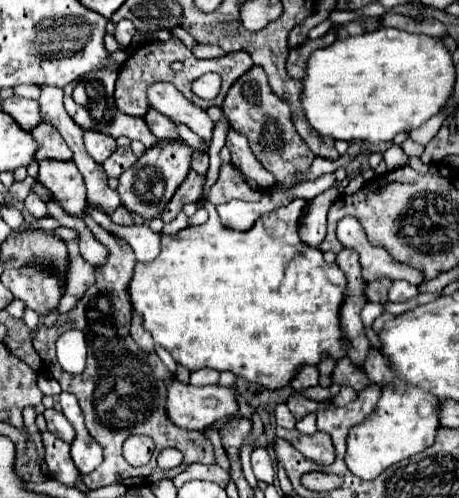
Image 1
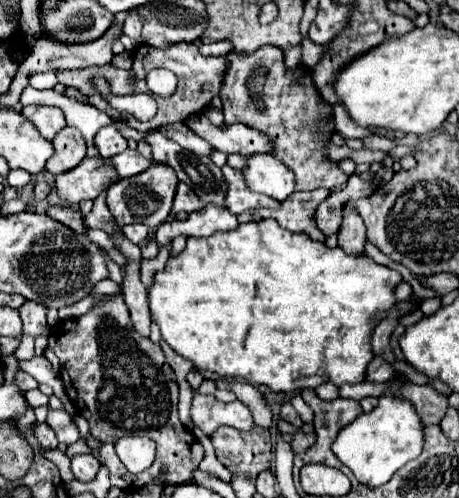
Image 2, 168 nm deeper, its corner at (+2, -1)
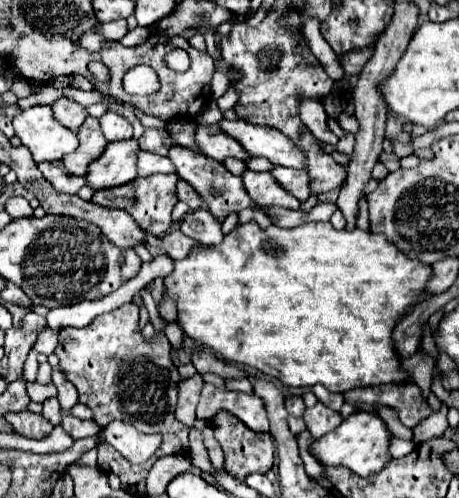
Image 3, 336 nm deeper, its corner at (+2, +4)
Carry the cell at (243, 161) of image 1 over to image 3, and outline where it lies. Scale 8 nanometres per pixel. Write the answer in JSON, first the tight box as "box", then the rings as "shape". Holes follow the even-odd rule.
{"box":[273,167,311,201],"shape":[[[273,167],[273,177],[293,195],[297,195],[297,199],[307,201],[311,197],[311,177],[305,171],[297,171],[297,169],[289,169],[289,167]]]}

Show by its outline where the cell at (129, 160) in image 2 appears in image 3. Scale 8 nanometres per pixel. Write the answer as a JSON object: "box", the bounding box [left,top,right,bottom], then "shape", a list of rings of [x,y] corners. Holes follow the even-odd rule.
{"box":[137,151,177,177],"shape":[[[141,151],[137,167],[139,167],[141,177],[149,177],[149,175],[155,175],[155,173],[175,173],[177,171],[175,165],[169,161],[169,157],[161,157],[161,155],[155,155],[155,153],[145,153],[145,151]]]}

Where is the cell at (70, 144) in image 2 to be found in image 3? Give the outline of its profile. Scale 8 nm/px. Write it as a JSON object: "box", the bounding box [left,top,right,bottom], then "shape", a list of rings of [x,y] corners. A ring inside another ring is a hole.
{"box":[63,117,107,175],"shape":[[[89,117],[85,121],[85,127],[81,127],[81,131],[77,131],[79,137],[79,149],[73,151],[73,155],[65,155],[63,165],[71,175],[85,175],[87,167],[101,157],[101,153],[107,147],[107,141],[101,133],[99,127],[99,119]]]}

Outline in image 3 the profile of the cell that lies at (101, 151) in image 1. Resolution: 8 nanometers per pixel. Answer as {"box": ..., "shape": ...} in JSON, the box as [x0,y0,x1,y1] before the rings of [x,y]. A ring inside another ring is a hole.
{"box":[99,111,133,141],"shape":[[[107,111],[99,121],[101,121],[101,131],[107,141],[123,141],[123,139],[133,137],[133,125],[119,113]]]}

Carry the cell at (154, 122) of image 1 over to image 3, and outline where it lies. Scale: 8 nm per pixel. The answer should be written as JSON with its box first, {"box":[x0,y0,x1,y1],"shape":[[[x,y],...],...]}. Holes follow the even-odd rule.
{"box":[195,125,251,163],"shape":[[[197,125],[195,139],[197,139],[201,151],[205,155],[209,155],[211,159],[217,159],[219,163],[223,163],[227,157],[235,157],[241,161],[251,159],[251,155],[241,147],[241,143],[235,141],[231,135],[227,135],[221,127]]]}

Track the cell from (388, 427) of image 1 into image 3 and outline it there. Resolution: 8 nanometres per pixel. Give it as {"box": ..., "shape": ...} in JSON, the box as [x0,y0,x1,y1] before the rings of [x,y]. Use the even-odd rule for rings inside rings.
{"box":[309,411,391,477],"shape":[[[359,411],[343,419],[339,427],[325,433],[321,439],[315,439],[309,445],[309,453],[321,465],[327,465],[327,467],[343,465],[361,477],[369,477],[381,471],[381,467],[385,467],[385,461],[391,459],[389,457],[389,433],[387,433],[385,423],[375,413]]]}

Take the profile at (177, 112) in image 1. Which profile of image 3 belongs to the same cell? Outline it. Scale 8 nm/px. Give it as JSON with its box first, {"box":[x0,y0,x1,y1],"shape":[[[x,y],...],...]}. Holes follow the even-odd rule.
{"box":[219,119,305,169],"shape":[[[223,119],[219,123],[233,135],[249,153],[267,157],[275,165],[293,167],[293,169],[305,169],[305,153],[279,129],[265,127],[265,125],[253,125],[245,121],[227,121]]]}

